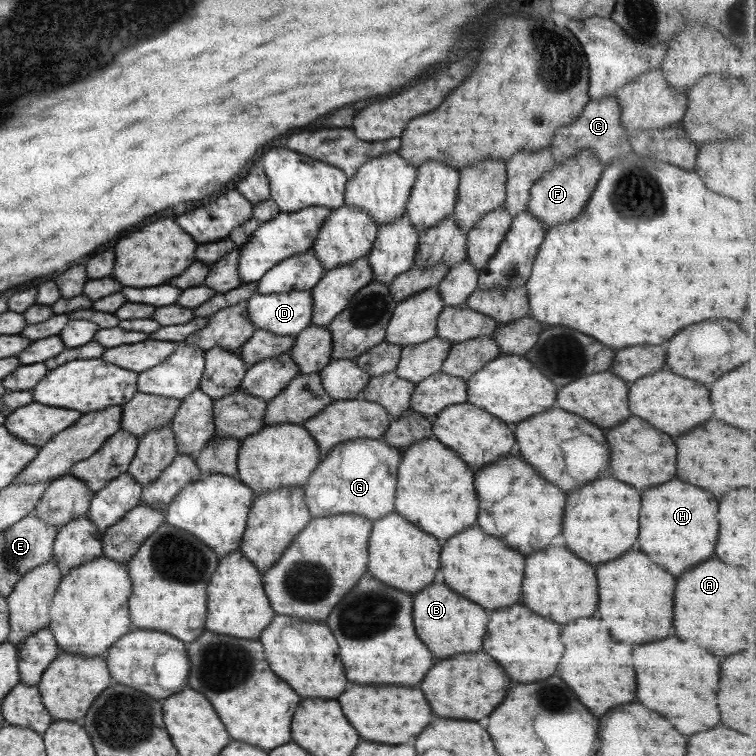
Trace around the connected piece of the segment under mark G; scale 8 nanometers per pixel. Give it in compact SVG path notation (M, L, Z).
M361 438L341 442L322 456L303 486L303 498L311 518L357 514L373 522L394 513L396 474L402 455L382 440Z

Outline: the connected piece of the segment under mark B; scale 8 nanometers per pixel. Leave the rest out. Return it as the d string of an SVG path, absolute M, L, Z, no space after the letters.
M431 583L413 595L413 626L419 640L435 658L459 652L477 652L485 634L487 616L481 606L457 596L445 583Z

